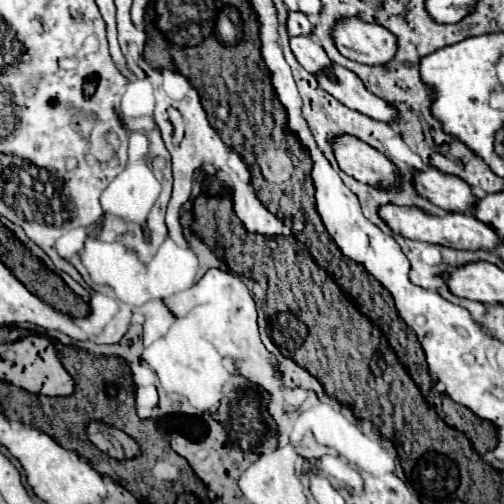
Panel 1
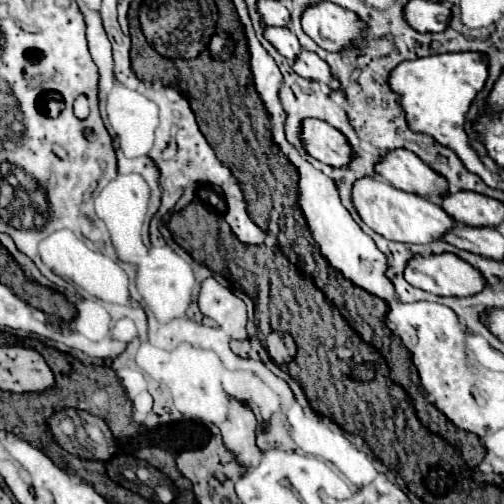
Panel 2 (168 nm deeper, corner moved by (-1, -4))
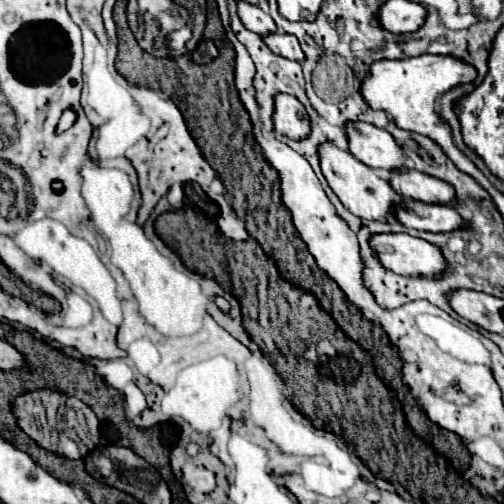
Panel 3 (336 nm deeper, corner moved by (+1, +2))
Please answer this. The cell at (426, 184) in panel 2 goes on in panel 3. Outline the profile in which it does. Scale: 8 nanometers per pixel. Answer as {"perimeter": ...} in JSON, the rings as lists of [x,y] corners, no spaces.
{"perimeter":[[[349,122],[347,136],[351,154],[363,164],[389,172],[405,168],[405,152],[387,130],[367,122]]]}

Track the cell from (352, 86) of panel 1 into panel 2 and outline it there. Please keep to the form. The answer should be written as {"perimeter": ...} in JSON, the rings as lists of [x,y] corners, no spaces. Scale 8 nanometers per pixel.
{"perimeter":[[[301,50],[301,54],[293,60],[291,66],[293,66],[293,70],[295,70],[299,76],[303,76],[303,78],[309,78],[309,80],[327,84],[331,90],[337,90],[337,88],[339,88],[339,80],[333,78],[329,66],[327,66],[315,52]]]}

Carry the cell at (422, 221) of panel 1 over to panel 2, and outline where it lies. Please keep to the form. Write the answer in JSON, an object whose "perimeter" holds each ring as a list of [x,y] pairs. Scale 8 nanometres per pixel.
{"perimeter":[[[371,174],[371,176],[363,176],[363,178],[355,180],[355,184],[351,188],[351,202],[357,210],[357,214],[361,216],[361,220],[371,230],[385,236],[387,240],[427,244],[427,242],[439,240],[447,230],[453,228],[451,216],[447,216],[441,206],[437,206],[429,198],[421,198],[421,196],[403,192],[403,190],[391,186],[379,174]]]}

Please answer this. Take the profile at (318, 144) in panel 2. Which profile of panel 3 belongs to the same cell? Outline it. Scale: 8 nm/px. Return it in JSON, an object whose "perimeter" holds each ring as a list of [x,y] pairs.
{"perimeter":[[[277,94],[273,124],[275,124],[275,132],[291,140],[305,140],[311,134],[305,106],[289,94]]]}

